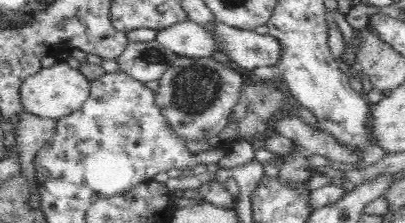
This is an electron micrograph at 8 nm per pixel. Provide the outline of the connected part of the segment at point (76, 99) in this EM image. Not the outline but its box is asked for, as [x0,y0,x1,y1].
[20,57,91,119]

